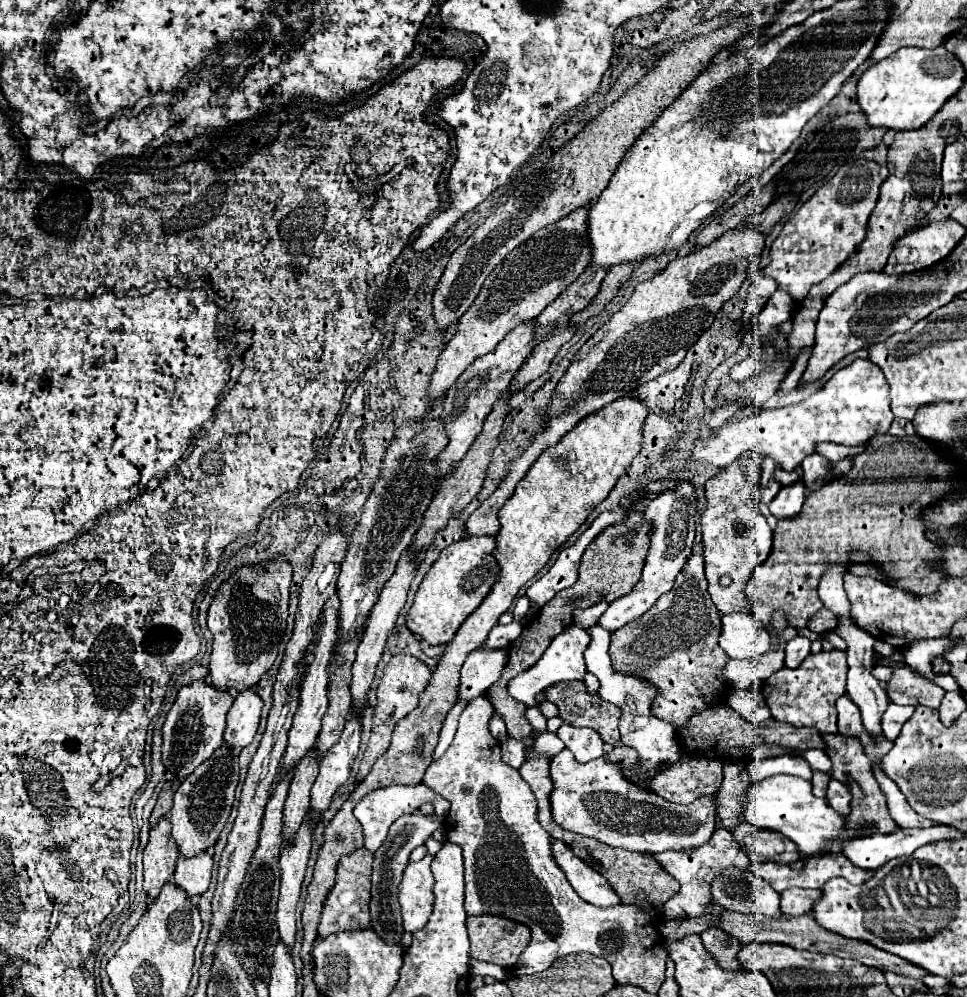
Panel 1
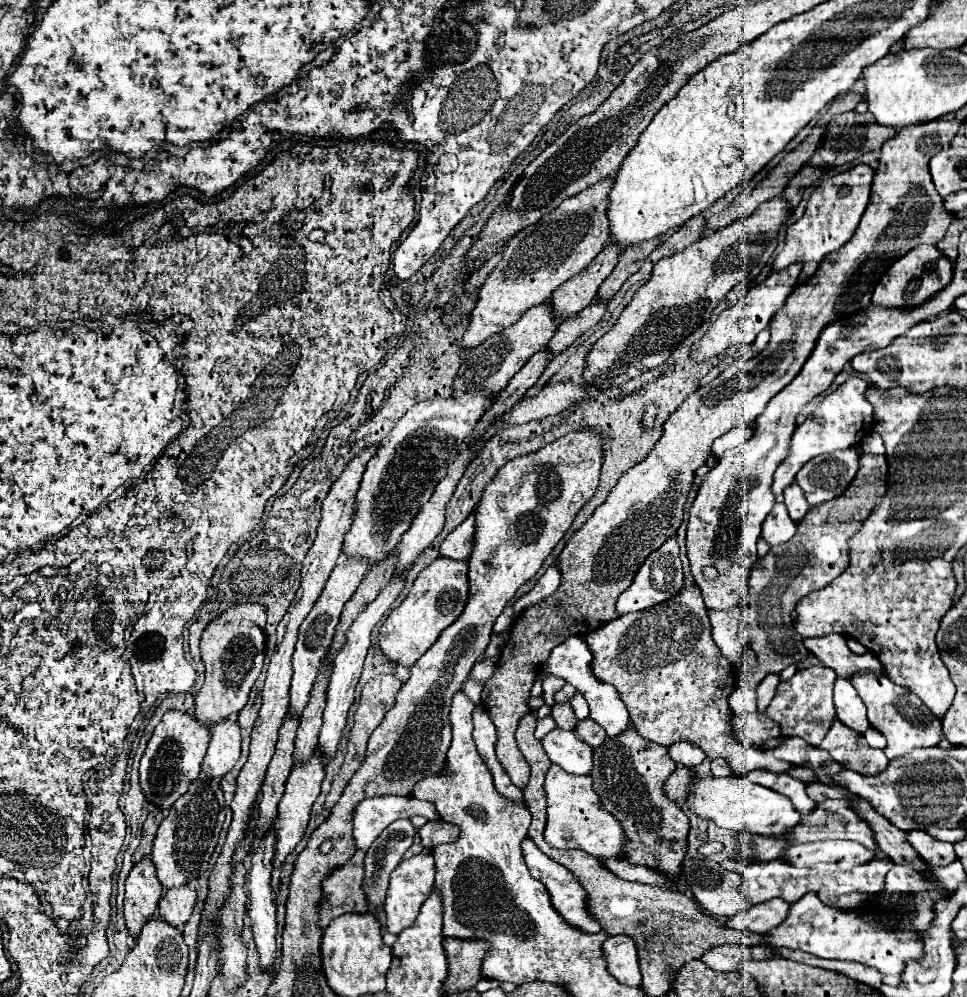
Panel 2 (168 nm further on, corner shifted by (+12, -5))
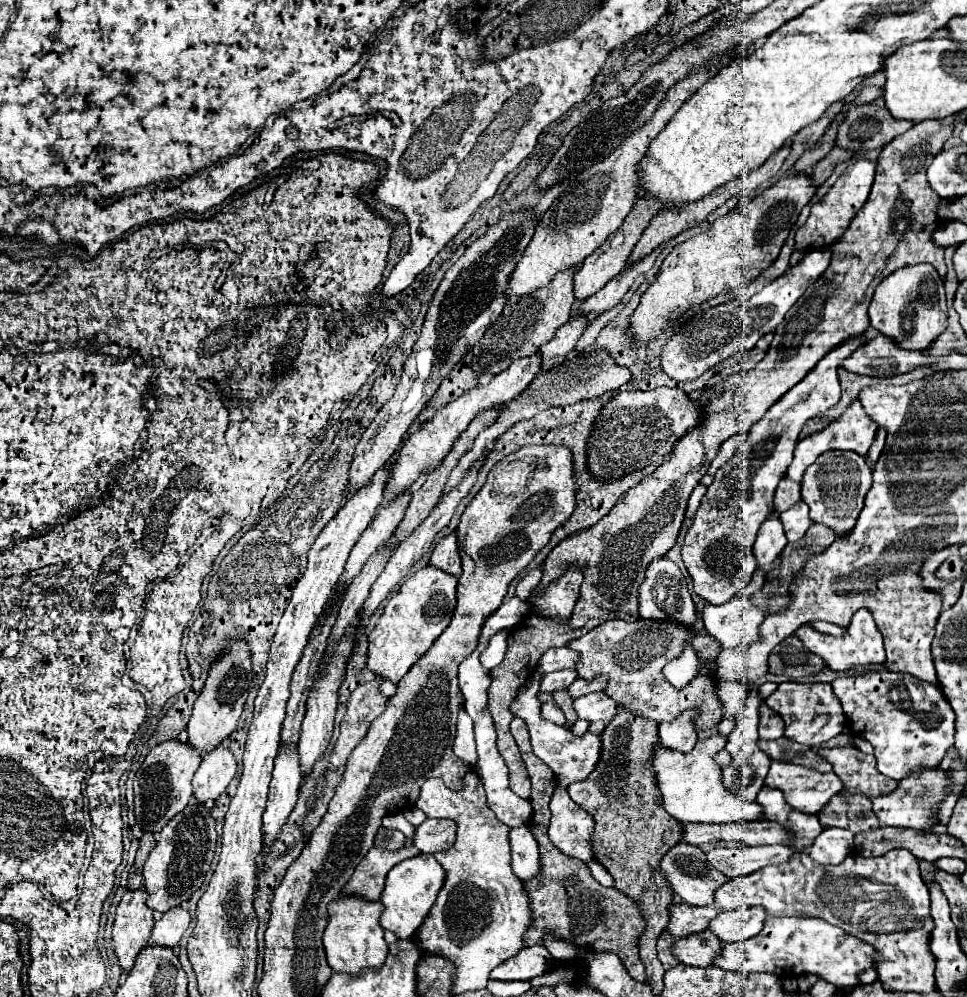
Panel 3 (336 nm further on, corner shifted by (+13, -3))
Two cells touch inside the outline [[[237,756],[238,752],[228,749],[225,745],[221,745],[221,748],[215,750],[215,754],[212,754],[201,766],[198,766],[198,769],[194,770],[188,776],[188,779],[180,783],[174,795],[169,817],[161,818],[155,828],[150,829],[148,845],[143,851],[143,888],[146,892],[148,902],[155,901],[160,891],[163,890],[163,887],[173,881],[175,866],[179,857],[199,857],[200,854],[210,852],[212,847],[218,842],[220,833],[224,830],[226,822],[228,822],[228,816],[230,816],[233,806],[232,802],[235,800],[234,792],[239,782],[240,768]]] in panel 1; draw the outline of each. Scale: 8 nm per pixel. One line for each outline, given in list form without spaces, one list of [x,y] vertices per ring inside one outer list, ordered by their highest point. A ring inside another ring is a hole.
[[[221,745],[221,748],[215,750],[215,754],[198,766],[176,789],[168,819],[172,823],[173,843],[179,857],[199,857],[200,854],[210,852],[218,842],[220,833],[228,822],[232,802],[235,800],[234,792],[239,782],[237,756],[238,752]]]
[[[167,817],[161,818],[155,828],[150,829],[148,845],[143,851],[143,888],[146,892],[148,902],[155,901],[156,898],[158,898],[160,891],[163,890],[163,887],[173,881],[175,866],[179,855],[177,853],[177,848],[173,843],[171,826],[172,823],[169,822]]]

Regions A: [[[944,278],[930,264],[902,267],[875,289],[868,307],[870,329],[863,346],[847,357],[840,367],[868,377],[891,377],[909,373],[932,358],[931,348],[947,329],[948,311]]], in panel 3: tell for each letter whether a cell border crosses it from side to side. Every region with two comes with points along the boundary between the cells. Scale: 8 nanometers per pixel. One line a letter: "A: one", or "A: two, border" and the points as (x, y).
A: two, border (870, 328), (875, 328), (901, 348), (929, 351)

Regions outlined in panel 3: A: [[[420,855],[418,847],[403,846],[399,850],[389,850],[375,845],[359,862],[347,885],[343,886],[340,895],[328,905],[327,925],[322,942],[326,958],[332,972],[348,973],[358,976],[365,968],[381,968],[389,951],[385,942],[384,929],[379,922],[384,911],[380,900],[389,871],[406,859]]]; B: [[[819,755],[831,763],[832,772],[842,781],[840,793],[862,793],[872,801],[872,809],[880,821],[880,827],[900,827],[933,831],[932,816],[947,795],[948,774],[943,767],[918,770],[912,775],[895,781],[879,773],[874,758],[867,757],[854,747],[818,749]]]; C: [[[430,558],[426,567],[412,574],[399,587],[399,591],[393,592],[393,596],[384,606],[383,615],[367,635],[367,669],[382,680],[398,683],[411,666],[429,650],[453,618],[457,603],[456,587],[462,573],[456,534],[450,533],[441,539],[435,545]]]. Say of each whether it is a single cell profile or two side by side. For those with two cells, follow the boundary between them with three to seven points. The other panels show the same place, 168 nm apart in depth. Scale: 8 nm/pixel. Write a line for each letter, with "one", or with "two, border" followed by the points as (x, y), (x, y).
A: two, border (341, 893), (355, 894), (369, 900), (379, 900)
B: two, border (898, 782), (893, 790), (871, 800)
C: two, border (428, 565), (439, 568), (457, 578)

